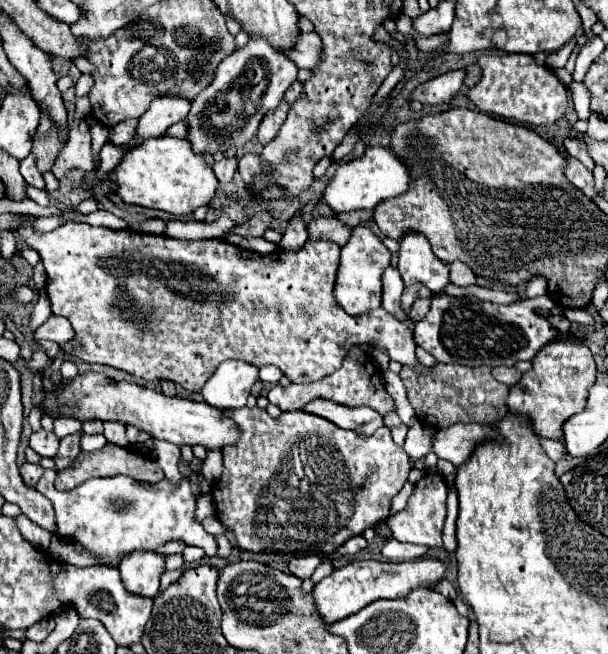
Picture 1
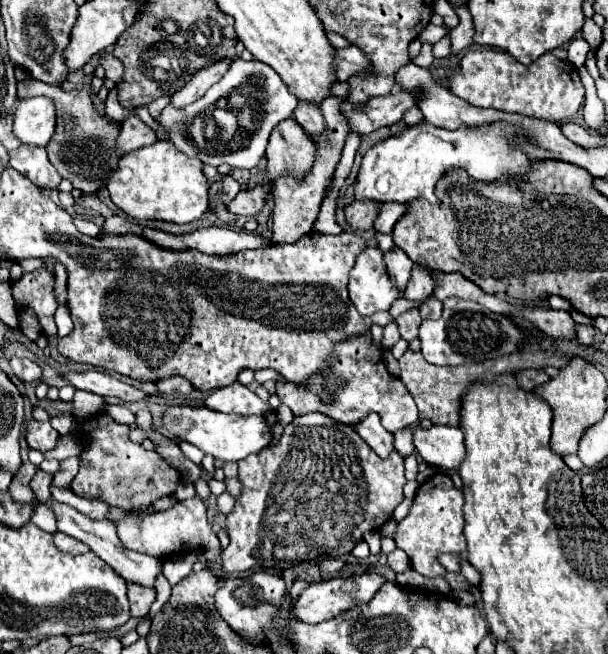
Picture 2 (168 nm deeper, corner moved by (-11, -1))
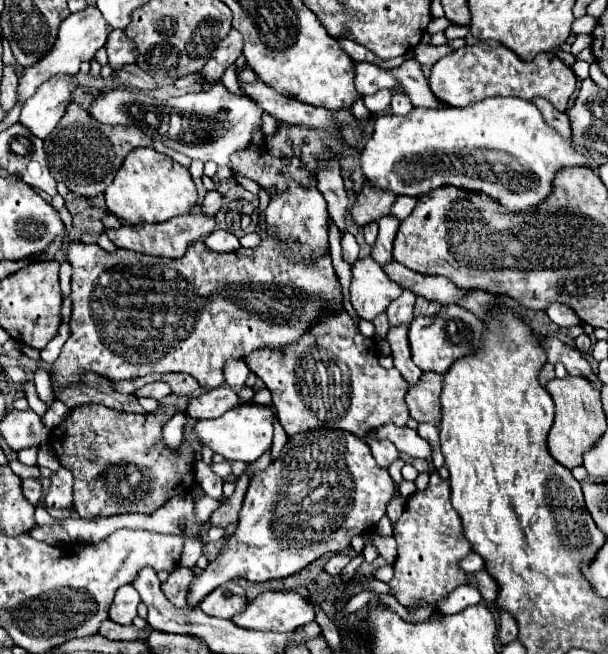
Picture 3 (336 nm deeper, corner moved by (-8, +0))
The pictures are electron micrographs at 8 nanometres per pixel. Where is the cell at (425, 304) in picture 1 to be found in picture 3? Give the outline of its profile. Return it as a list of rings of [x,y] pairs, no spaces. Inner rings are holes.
[[[417,297],[415,301],[415,309],[413,309],[413,315],[419,317],[419,315],[425,315],[425,317],[433,317],[439,313],[443,305],[439,301],[429,301],[429,299],[423,299],[423,297]]]

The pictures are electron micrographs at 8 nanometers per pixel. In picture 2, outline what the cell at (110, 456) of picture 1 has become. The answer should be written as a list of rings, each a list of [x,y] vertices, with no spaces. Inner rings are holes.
[[[106,414],[94,416],[84,422],[80,436],[90,436],[86,448],[80,454],[80,472],[72,480],[70,490],[86,498],[106,498],[110,506],[122,510],[132,510],[136,506],[146,506],[162,496],[170,496],[176,490],[180,472],[172,468],[160,454],[148,452],[128,438],[128,426],[118,424]]]

